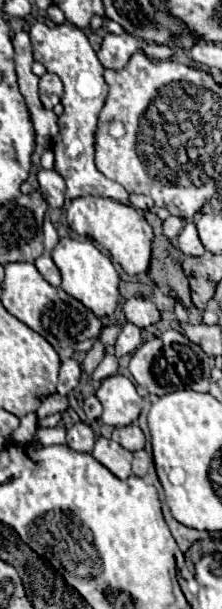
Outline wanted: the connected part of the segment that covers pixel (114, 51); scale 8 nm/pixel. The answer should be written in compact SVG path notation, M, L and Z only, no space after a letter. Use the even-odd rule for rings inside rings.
M107 34L103 38L103 46L99 50L99 60L103 64L103 68L111 68L111 70L121 70L127 66L129 58L142 49L149 56L149 44L145 41L137 40L131 34Z

